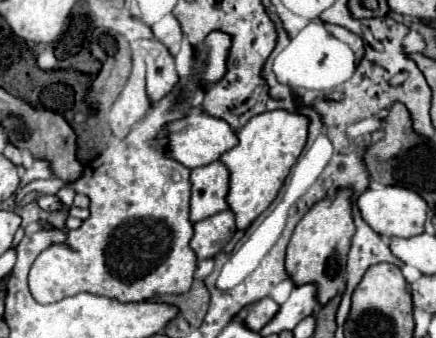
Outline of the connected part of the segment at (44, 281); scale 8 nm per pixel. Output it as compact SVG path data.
M210 32L206 40L198 46L198 52L192 56L192 70L186 78L188 82L178 82L174 90L162 98L138 126L124 138L110 144L76 182L62 182L60 178L34 180L24 190L54 194L62 186L70 184L78 194L90 198L90 218L78 230L70 230L64 244L54 244L46 248L30 270L30 292L40 304L58 302L66 296L78 292L92 292L108 298L118 298L120 302L142 302L158 294L182 294L188 292L194 280L196 262L190 240L194 236L194 224L190 222L190 170L182 166L168 154L168 124L182 120L194 108L194 94L204 92L210 84L216 84L226 74L226 56L230 56L230 34L228 32Z

